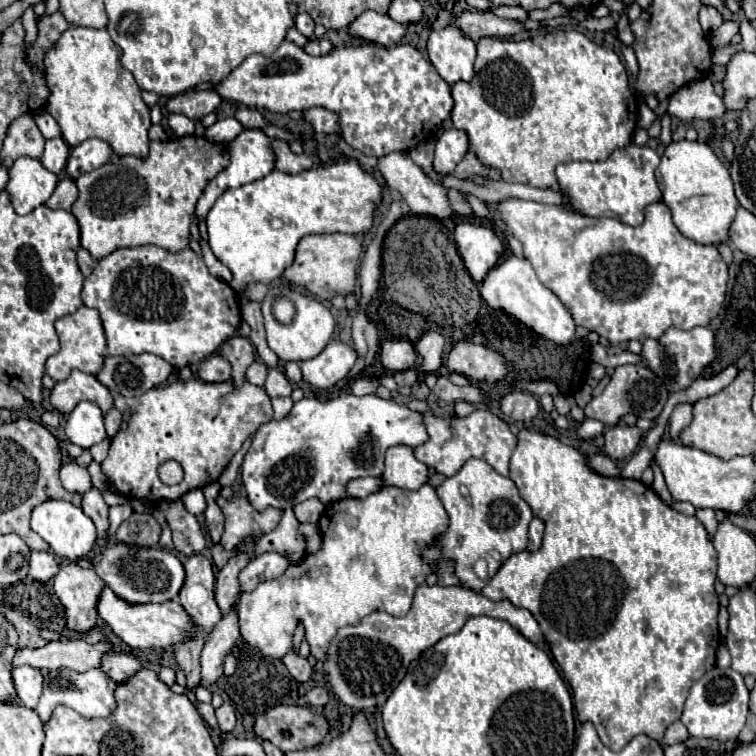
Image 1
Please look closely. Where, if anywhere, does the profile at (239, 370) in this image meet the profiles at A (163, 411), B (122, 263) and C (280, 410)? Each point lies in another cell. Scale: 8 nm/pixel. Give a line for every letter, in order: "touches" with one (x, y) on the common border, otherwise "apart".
A: touches (235, 386)
B: touches (225, 340)
C: apart

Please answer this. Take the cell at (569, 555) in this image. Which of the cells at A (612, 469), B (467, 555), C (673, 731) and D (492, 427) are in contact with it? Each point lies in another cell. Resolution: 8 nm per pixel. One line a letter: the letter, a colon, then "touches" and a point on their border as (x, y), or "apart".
A: touches (599, 472)
B: touches (521, 495)
C: touches (667, 726)
D: touches (511, 455)

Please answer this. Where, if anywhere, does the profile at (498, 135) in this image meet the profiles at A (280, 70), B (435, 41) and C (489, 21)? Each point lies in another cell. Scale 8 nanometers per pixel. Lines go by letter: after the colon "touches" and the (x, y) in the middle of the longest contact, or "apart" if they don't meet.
A: touches (453, 101)
B: touches (473, 68)
C: touches (493, 37)

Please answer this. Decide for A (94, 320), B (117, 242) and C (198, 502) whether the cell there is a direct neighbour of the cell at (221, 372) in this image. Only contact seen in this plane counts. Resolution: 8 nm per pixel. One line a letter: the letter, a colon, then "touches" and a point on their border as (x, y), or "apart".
A: apart
B: apart
C: apart

